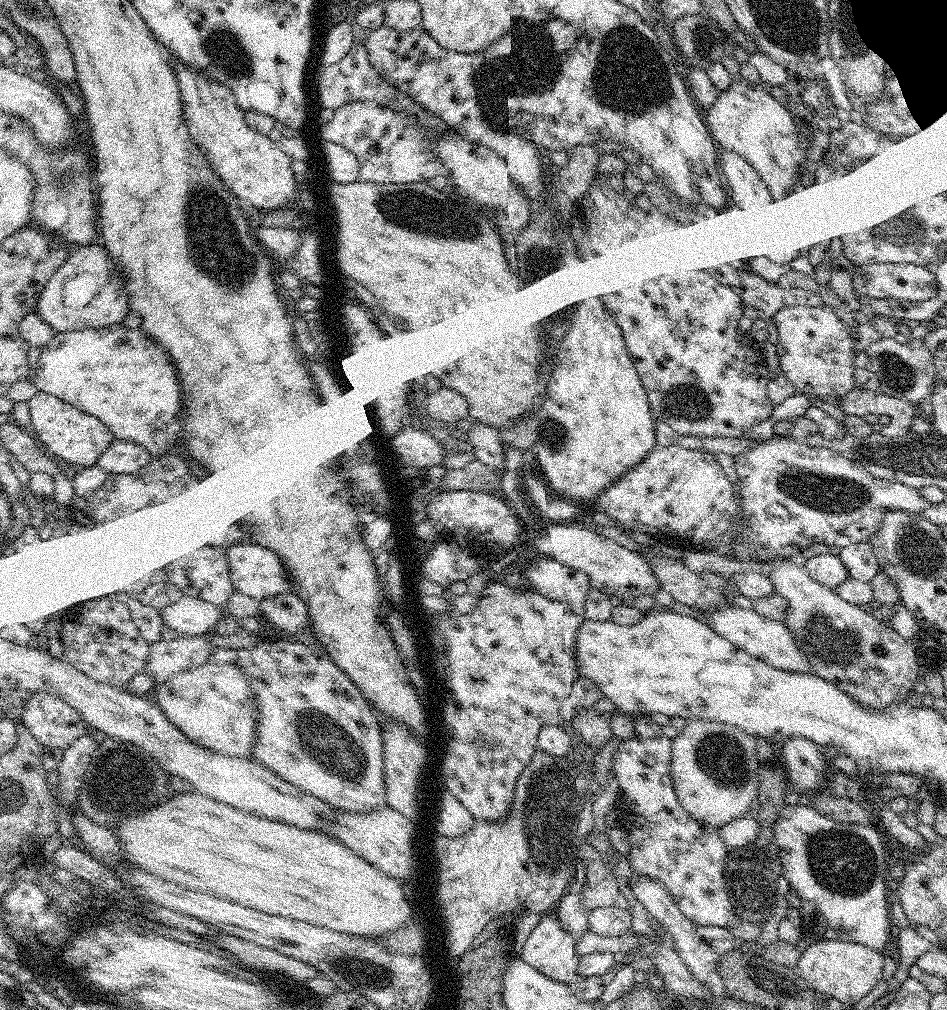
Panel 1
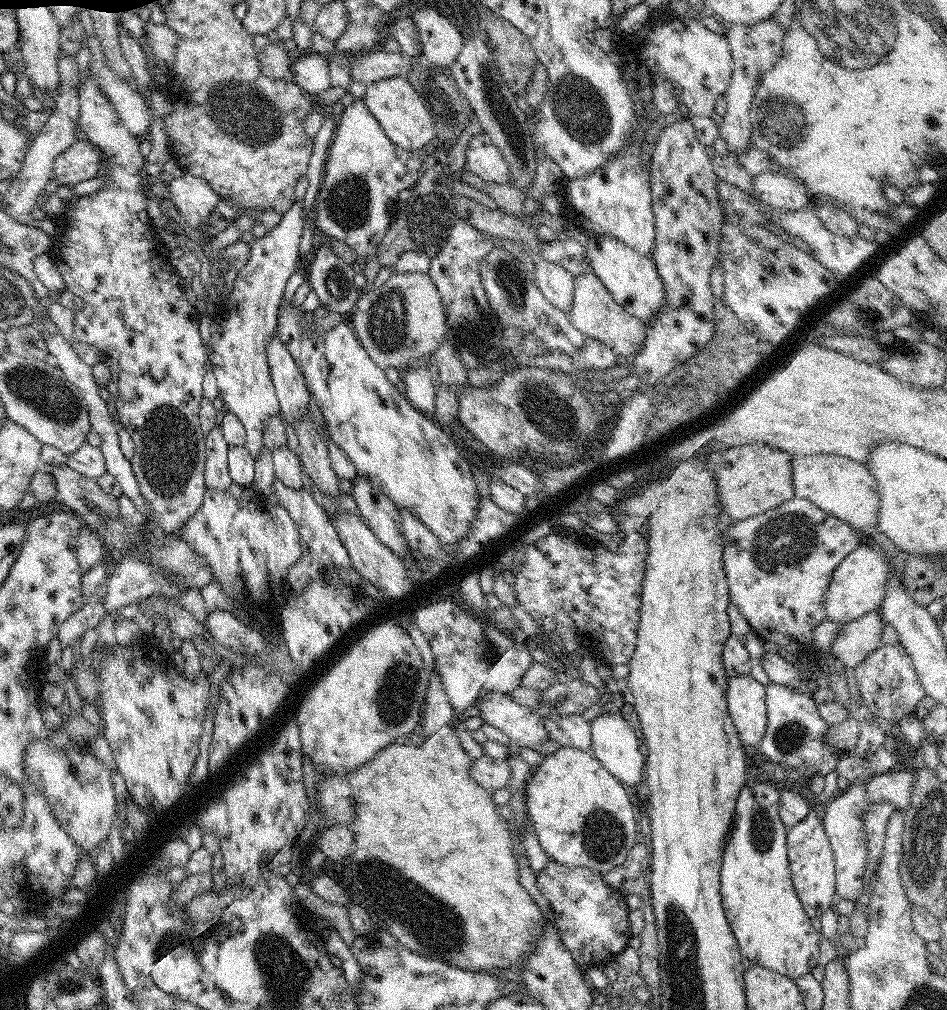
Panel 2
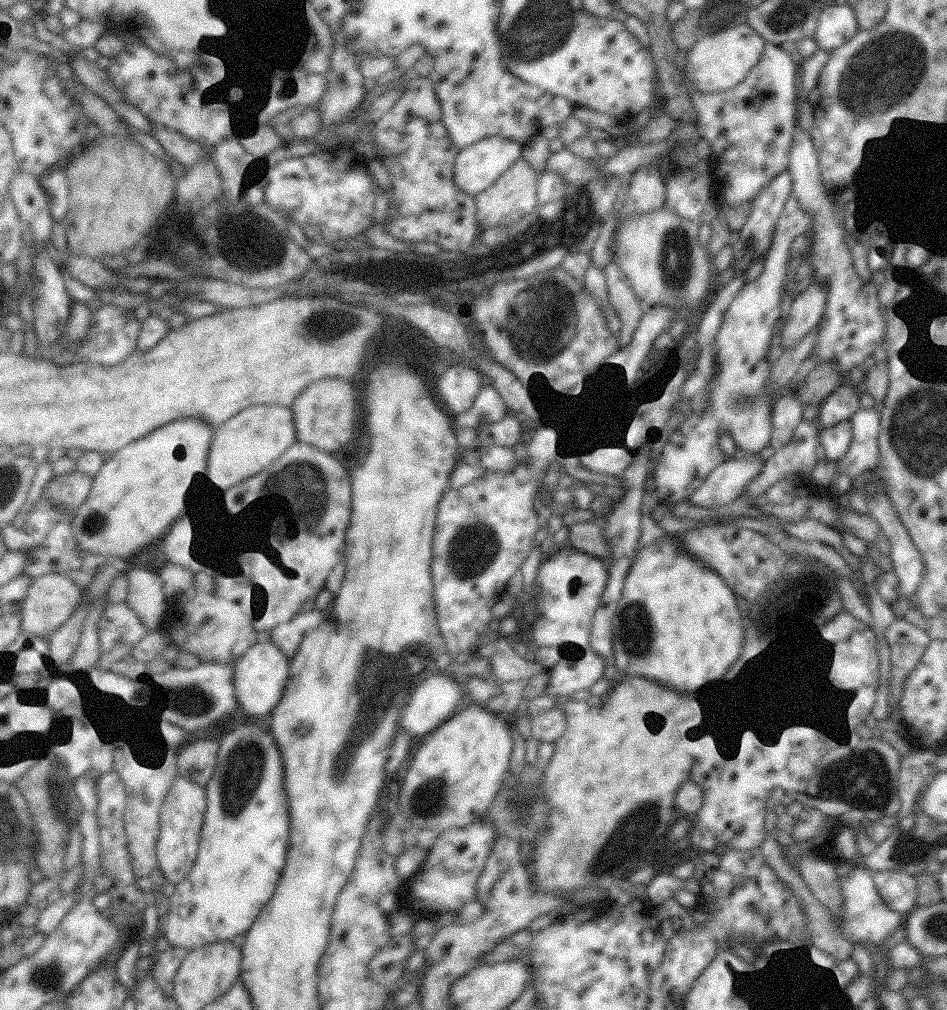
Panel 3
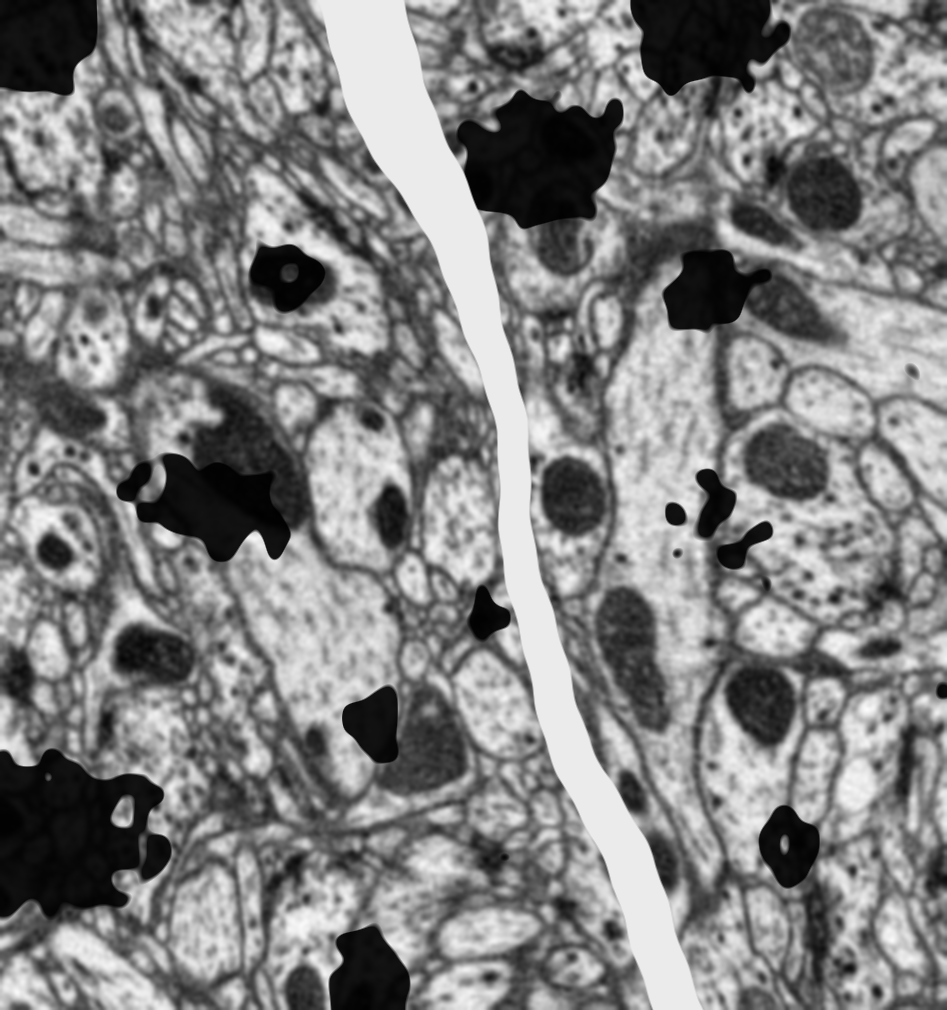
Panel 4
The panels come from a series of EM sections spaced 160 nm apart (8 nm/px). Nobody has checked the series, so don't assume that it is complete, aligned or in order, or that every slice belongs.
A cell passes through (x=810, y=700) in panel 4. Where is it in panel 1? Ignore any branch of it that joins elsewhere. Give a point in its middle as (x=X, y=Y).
(x=122, y=458)

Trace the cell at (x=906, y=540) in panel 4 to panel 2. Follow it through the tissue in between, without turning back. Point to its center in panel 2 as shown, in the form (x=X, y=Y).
(x=856, y=640)

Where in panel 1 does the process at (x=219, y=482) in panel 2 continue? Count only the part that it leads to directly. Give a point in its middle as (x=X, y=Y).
(x=861, y=565)

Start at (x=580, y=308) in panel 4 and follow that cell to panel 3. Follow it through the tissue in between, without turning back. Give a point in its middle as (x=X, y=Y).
(x=488, y=407)

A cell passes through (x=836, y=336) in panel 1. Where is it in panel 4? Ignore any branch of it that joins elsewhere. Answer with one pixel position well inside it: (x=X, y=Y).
(x=64, y=547)

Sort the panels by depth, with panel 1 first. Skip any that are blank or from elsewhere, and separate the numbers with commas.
1, 2, 3, 4

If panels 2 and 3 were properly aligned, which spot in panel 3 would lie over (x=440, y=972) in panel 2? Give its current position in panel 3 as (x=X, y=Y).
(x=594, y=925)

